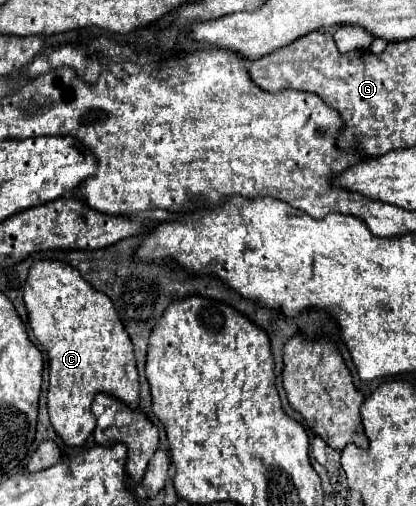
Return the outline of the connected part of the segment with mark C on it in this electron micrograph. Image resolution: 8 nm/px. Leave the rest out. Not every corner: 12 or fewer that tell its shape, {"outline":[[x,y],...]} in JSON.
{"outline":[[35,261],[23,299],[49,355],[51,425],[83,447],[97,393],[139,407],[109,297]]}

